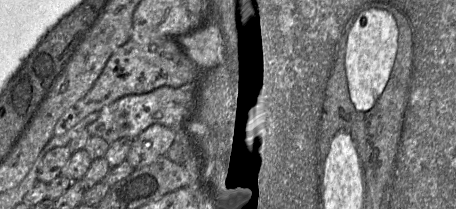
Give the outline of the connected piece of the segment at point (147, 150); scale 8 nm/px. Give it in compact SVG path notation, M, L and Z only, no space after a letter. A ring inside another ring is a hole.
M152 124L133 139L126 160L140 168L164 156L172 145L176 131L162 124Z

